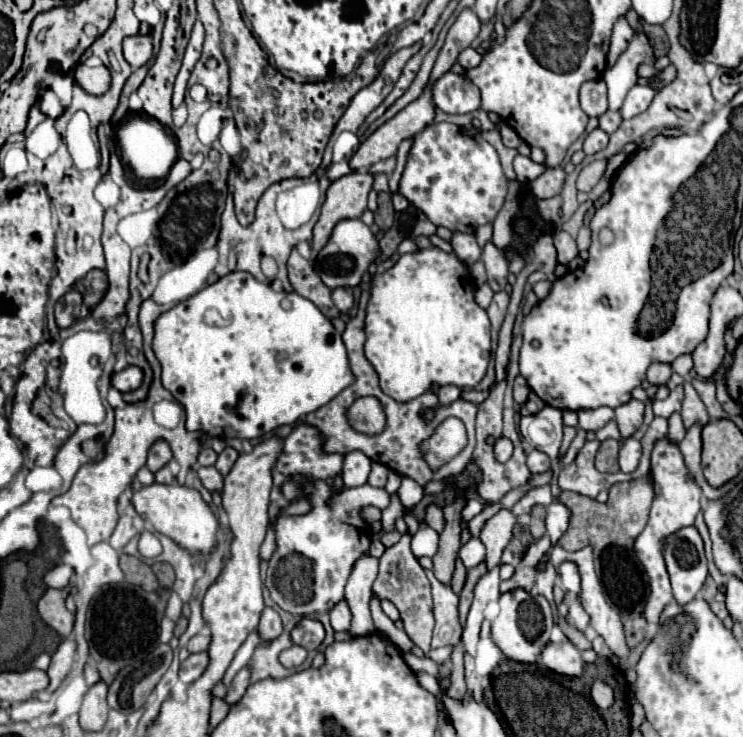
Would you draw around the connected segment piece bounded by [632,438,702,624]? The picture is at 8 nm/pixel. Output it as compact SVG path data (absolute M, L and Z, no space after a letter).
M668 438L656 442L656 446L652 450L650 474L654 478L656 496L654 496L654 502L652 502L652 512L650 512L648 526L634 540L632 552L634 552L636 560L640 562L640 566L644 568L646 576L648 576L648 600L644 604L642 618L646 618L652 624L658 624L660 614L674 600L668 570L666 570L666 562L664 562L664 544L666 544L666 538L676 534L680 528L686 528L686 526L694 524L694 518L700 512L702 490L698 488L696 482L688 480L688 470L686 470L686 464L682 460L682 454L680 454L676 444L668 442Z

